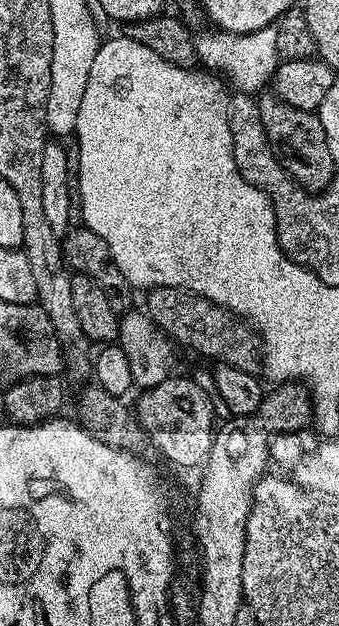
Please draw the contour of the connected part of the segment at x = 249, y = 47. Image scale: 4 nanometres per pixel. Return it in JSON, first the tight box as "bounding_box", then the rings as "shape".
{"bounding_box":[193,23,279,95],"shape":[[[272,23],[257,31],[236,35],[226,35],[221,31],[212,32],[201,34],[198,32],[193,38],[198,62],[206,70],[216,71],[238,93],[253,95],[272,82],[273,72],[279,64],[276,24]]]}

